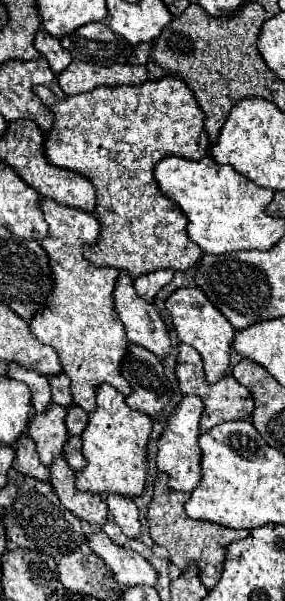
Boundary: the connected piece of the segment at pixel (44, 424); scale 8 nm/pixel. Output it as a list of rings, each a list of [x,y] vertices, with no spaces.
[[[50,404],[48,412],[36,414],[32,412],[28,420],[28,436],[36,442],[36,450],[40,454],[42,464],[50,466],[50,462],[62,454],[62,448],[68,438],[68,430],[64,424],[66,408],[58,404]]]

